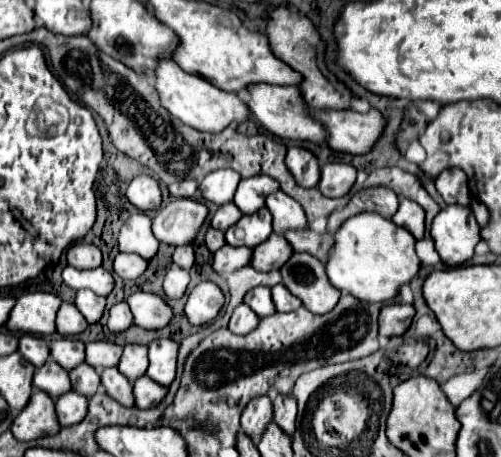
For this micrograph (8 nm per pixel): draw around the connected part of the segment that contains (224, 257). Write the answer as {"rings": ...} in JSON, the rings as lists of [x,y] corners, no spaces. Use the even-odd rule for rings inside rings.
{"rings":[[[223,245],[213,253],[213,269],[219,275],[227,275],[243,265],[249,265],[251,261],[251,249],[249,247],[233,247],[233,245]]]}

